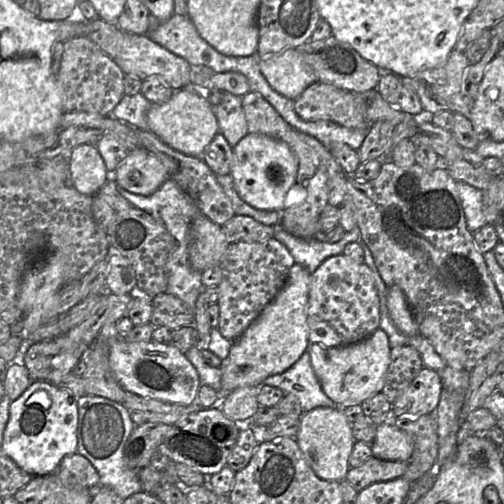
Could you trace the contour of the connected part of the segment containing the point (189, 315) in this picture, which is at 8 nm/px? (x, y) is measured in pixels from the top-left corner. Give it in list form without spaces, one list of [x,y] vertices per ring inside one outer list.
[[[166,292],[160,293],[152,298],[150,323],[153,327],[166,326],[169,329],[194,326],[194,311],[178,297]]]

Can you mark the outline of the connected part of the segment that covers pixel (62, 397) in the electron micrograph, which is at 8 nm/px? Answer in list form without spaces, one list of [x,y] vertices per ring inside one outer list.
[[[33,380],[16,400],[10,403],[10,413],[3,433],[3,451],[25,472],[37,477],[54,473],[64,457],[77,452],[77,398],[66,388],[49,381]]]

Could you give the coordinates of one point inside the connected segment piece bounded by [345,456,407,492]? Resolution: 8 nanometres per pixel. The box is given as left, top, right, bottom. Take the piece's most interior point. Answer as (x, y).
(374, 469)

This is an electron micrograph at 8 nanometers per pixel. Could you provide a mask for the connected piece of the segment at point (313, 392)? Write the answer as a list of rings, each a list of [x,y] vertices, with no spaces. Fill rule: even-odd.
[[[308,350],[290,368],[267,377],[263,384],[279,388],[284,395],[296,396],[303,412],[317,407],[338,407],[322,390],[311,366]]]

